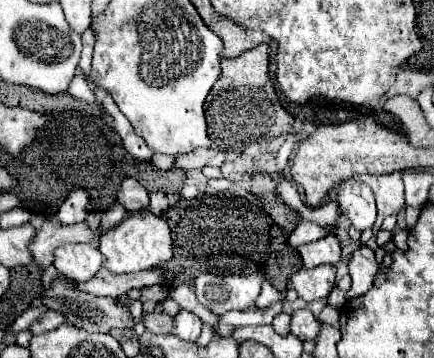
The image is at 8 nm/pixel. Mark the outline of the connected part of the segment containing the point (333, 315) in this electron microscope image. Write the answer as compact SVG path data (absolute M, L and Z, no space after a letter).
M325 306L323 312L319 314L319 320L323 324L329 324L329 326L339 326L339 310L335 310L331 306Z

